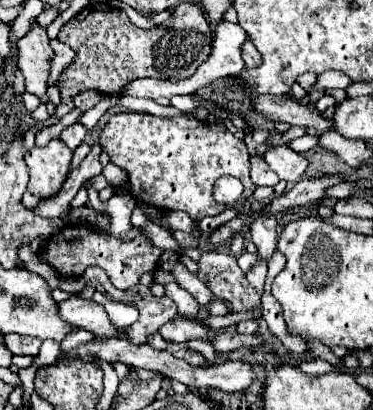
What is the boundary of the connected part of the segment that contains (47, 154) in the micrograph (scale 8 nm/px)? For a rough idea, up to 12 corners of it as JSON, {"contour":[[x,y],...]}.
{"contour":[[59,137],[29,149],[27,189],[41,199],[67,179],[73,151]]}

